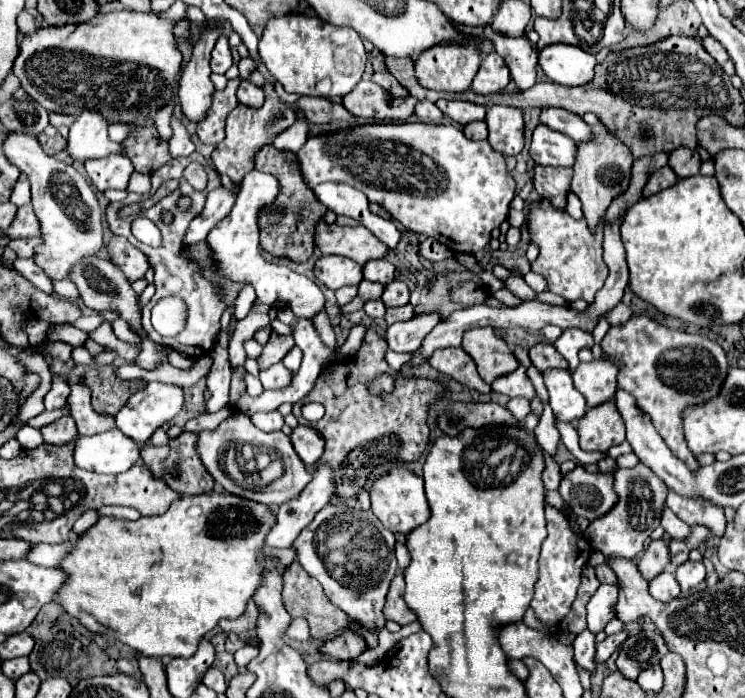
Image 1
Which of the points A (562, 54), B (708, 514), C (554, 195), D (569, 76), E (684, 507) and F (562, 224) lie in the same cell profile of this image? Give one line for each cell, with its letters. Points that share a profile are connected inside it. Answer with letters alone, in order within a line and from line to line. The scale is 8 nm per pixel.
A D
B E
C
F

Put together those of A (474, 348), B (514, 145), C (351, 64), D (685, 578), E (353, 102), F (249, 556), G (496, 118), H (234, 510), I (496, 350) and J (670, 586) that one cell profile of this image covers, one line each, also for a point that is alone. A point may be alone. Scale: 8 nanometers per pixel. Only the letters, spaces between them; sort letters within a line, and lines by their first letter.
A I
B G
C
D
E
F H
J

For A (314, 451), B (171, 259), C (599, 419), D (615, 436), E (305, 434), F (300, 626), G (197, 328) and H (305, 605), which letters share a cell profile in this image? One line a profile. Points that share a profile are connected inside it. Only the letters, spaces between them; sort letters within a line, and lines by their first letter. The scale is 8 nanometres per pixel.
A E
B G
C D
F
H

